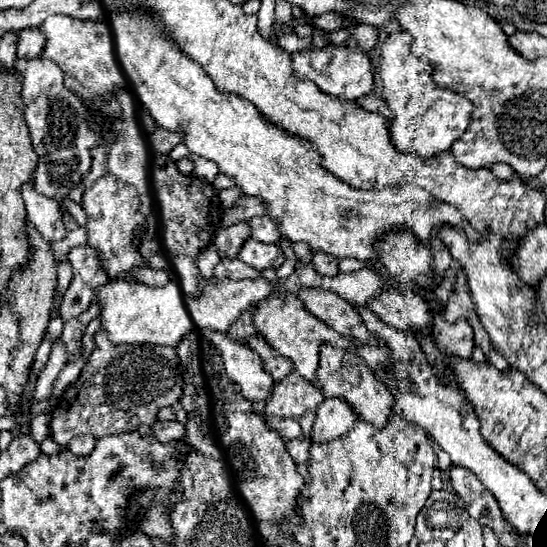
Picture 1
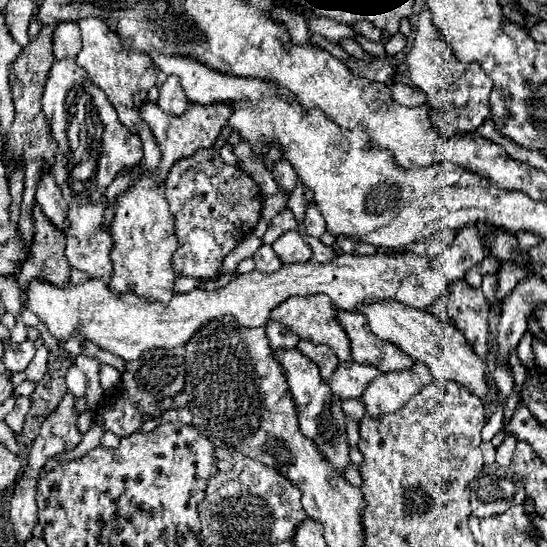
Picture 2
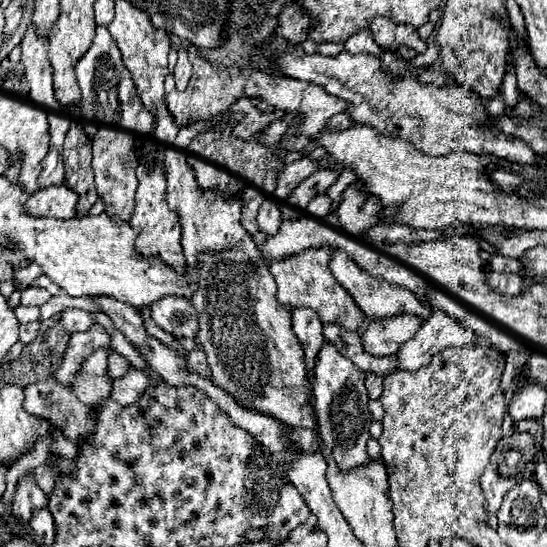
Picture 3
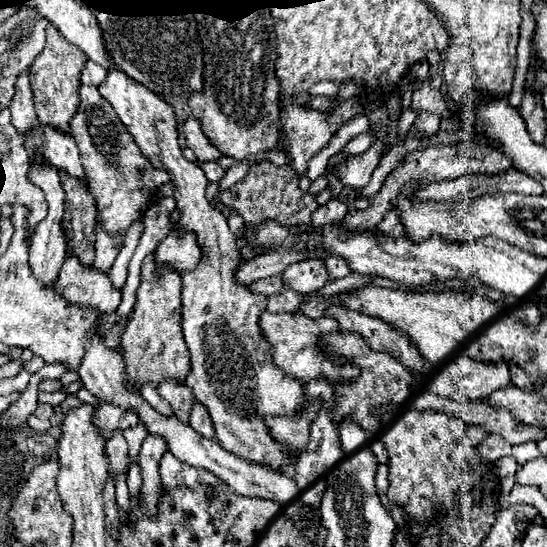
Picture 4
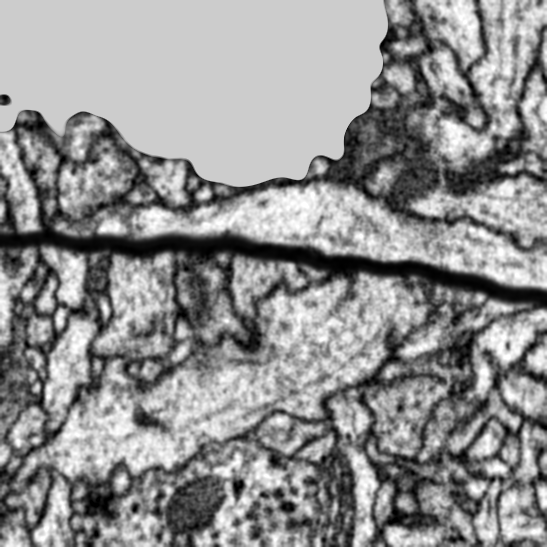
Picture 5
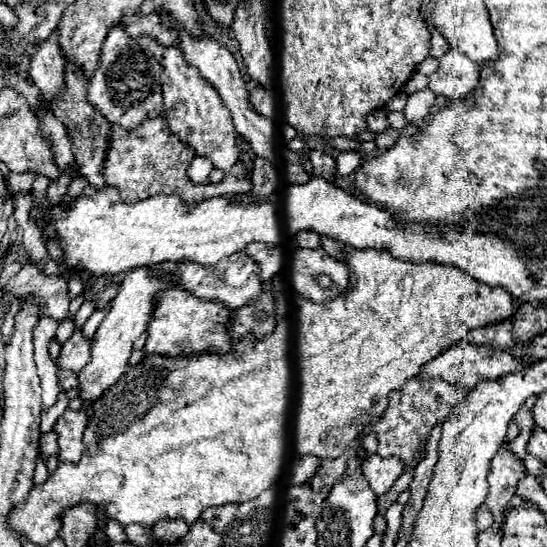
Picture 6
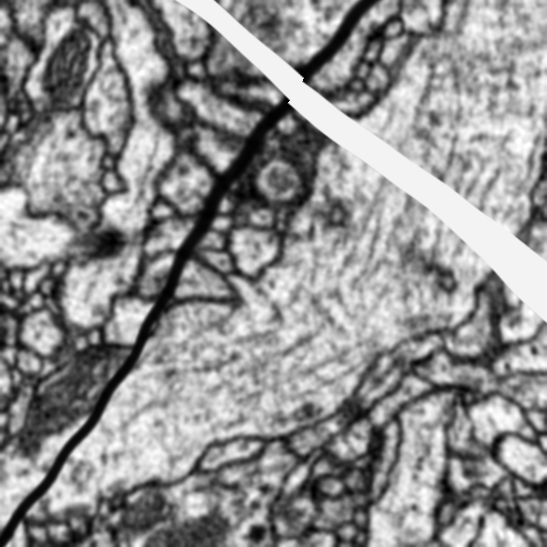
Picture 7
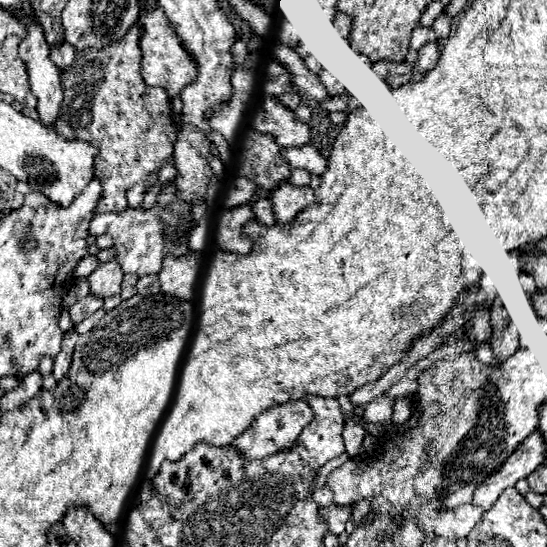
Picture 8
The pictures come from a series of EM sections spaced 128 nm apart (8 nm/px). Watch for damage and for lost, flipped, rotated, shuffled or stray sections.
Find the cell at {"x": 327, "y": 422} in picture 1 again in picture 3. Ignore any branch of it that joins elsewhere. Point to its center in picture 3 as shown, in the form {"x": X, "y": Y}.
{"x": 439, "y": 332}

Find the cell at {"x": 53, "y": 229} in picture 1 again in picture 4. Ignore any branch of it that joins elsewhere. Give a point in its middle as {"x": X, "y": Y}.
{"x": 62, "y": 151}

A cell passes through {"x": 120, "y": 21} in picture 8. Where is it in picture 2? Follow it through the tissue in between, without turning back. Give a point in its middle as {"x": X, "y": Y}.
{"x": 94, "y": 146}

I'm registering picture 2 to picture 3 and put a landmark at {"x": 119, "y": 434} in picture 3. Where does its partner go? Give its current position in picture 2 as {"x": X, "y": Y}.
{"x": 105, "y": 470}

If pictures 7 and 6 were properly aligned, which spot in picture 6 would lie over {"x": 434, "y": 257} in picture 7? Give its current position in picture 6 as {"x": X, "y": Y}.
{"x": 493, "y": 253}

